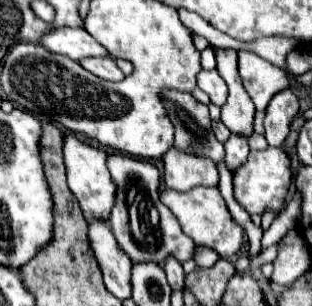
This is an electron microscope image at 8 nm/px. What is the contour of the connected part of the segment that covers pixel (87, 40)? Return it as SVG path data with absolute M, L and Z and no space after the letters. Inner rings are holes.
M59 28L41 40L41 44L55 54L63 54L75 62L83 58L113 58L89 32L81 28Z

